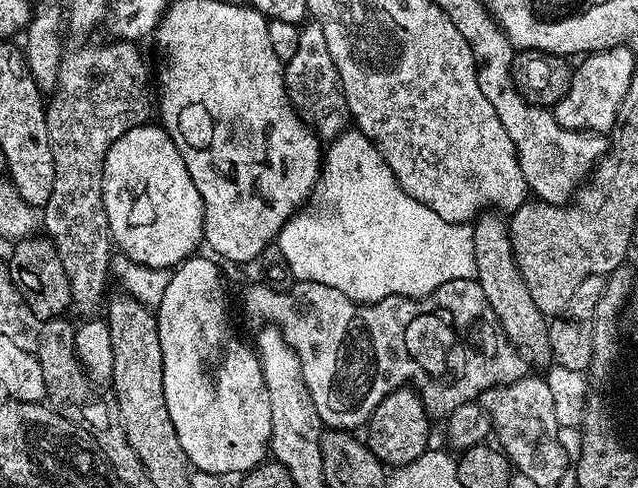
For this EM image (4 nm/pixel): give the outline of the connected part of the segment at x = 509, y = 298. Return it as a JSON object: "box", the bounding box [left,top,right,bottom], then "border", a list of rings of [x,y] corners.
{"box":[472,214,551,364],"border":[[[485,214],[472,224],[476,281],[483,289],[483,297],[487,297],[491,309],[495,309],[495,317],[518,353],[525,356],[530,364],[548,364],[551,359],[549,323],[545,314],[535,305],[527,289],[527,281],[523,281],[519,273],[519,265],[515,261],[509,240],[508,222],[500,214]]]}

